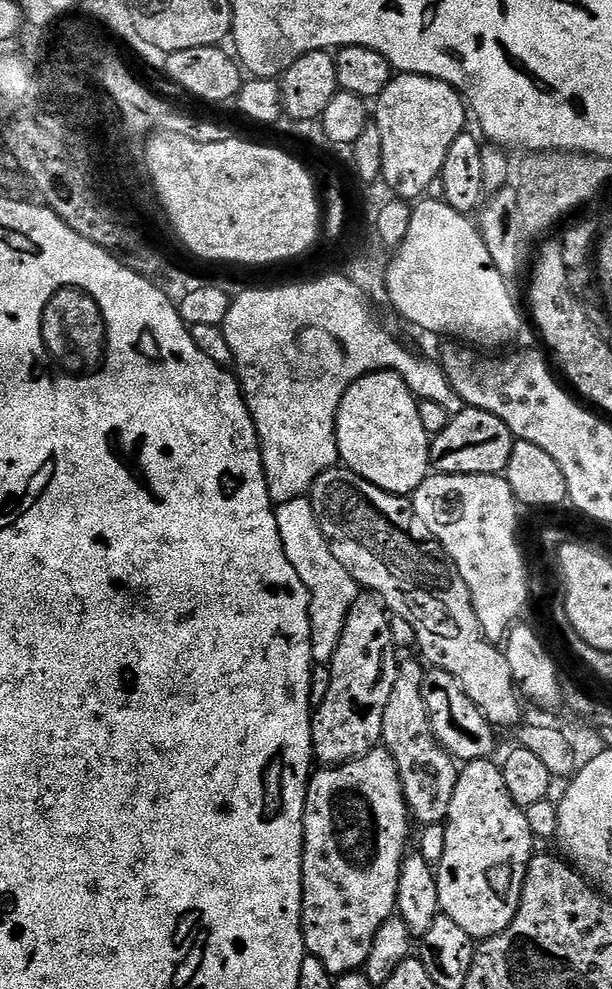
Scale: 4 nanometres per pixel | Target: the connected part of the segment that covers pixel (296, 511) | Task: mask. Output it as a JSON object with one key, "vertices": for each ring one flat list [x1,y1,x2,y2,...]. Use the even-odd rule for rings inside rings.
{"vertices":[[308,496,294,498,294,502,286,502,276,508,278,534,282,534,282,546,286,550,286,558,290,558,290,566,298,570,298,578,308,591,310,598,310,646,312,659,317,665,331,665,334,650,338,650,338,642,342,638,342,630,348,621,353,606,361,599,362,589,356,579,334,558,326,538,322,534,320,524,316,521,314,506]]}

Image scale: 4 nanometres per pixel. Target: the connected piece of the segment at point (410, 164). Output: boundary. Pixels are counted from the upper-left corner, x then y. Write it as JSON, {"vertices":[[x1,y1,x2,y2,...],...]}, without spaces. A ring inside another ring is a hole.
{"vertices":[[411,74,393,75,391,82,386,86,386,90,382,90,382,94,376,97,374,101,374,126,382,134,382,180,383,183,388,183,388,188,393,192,391,193,393,197,407,202,415,202,414,200,416,199,419,201,421,197,425,195,423,192,426,191,431,184,435,185,437,181,439,181,440,171,446,162,446,156,450,154,450,146,454,146,454,142,466,130,467,124,464,123,466,123,467,120,470,120,470,116,466,111,466,101,464,97,461,96,456,89,451,88,446,82,435,80,429,76,413,76]]}

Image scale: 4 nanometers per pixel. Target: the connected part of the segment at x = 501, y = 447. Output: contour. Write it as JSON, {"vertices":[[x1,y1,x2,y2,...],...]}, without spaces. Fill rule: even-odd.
{"vertices":[[465,406,457,416,451,417,442,434,431,441,430,452,434,457,434,468,442,476,469,476,503,473,510,462,514,437,512,431,494,414]]}

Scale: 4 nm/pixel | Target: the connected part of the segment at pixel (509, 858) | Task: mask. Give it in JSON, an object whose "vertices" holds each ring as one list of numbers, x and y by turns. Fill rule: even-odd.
{"vertices":[[491,759,469,760,460,768,458,786,454,786,454,799,450,801,450,814,444,824,445,853,435,869,441,913,458,922,458,926,462,926,462,930,466,930,466,934,470,934,476,942,497,936,510,926,510,922,514,922,514,914,518,914,522,898,526,870,534,855,530,822,526,822,524,809,519,808,514,798,510,798,501,765,492,763]]}

